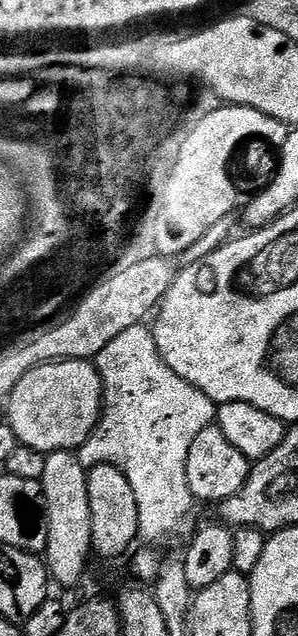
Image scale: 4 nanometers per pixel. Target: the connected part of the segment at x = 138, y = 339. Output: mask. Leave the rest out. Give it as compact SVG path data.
M147 323L122 330L122 334L106 346L106 350L95 356L94 363L104 384L104 406L90 438L78 449L80 461L87 469L109 464L122 470L122 474L126 474L126 482L130 482L130 487L134 489L134 502L138 502L139 539L144 542L164 540L174 535L192 512L194 497L190 482L186 482L186 454L190 454L190 442L194 442L202 430L213 427L218 405L166 366Z

